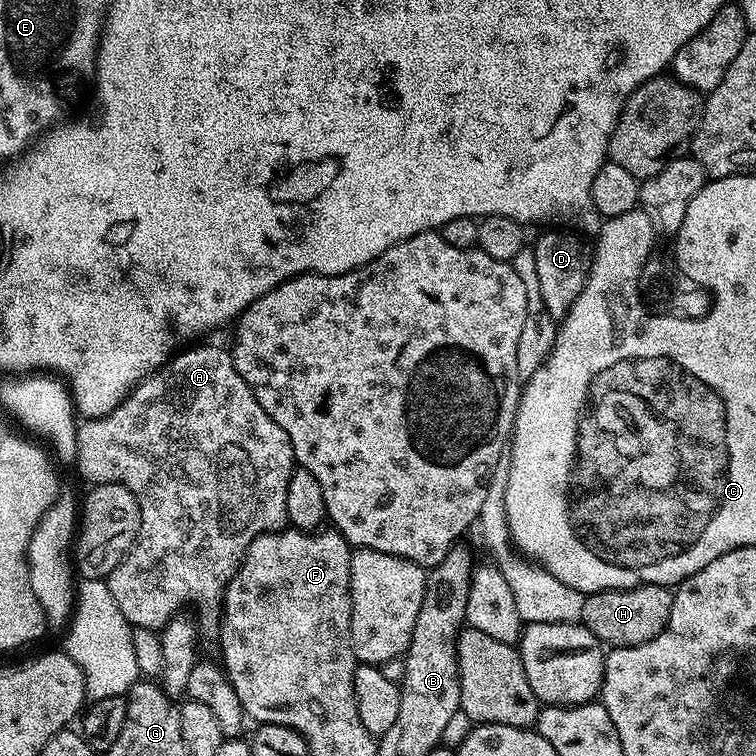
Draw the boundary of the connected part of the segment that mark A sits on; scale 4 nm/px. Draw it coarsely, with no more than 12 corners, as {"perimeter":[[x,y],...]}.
{"perimeter":[[227,347],[77,427],[140,502],[106,577],[133,628],[220,626],[288,524],[290,438]]}

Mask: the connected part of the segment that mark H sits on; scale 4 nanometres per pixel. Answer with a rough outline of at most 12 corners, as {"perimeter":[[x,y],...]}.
{"perimeter":[[658,584],[591,593],[580,620],[607,647],[652,641],[673,595]]}

